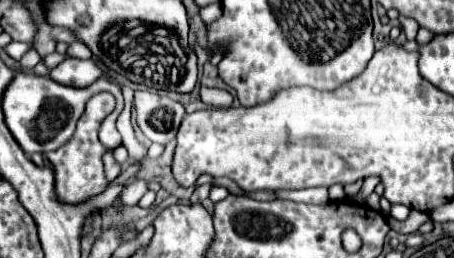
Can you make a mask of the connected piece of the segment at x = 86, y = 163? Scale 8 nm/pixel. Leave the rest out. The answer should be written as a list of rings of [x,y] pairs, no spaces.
[[[110,93],[94,95],[86,103],[86,111],[78,121],[78,127],[76,127],[72,139],[68,139],[68,143],[64,143],[60,149],[46,155],[52,165],[52,171],[54,171],[56,197],[62,203],[70,203],[70,205],[86,203],[88,199],[100,195],[108,187],[108,179],[104,175],[104,165],[102,165],[102,155],[108,149],[98,141],[98,129],[100,129],[102,119],[108,113],[112,113],[112,109],[114,109],[114,97]]]

